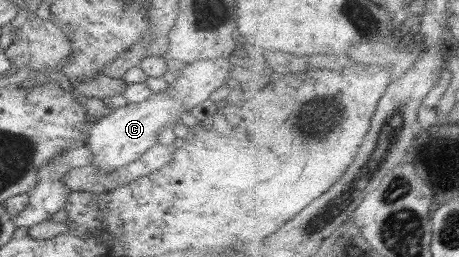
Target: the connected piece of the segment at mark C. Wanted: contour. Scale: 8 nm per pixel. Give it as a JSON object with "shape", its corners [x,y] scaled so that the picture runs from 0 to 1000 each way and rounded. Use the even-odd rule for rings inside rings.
{"shape":[[[331,362],[309,397],[246,420],[237,444],[194,482],[192,541],[183,564],[196,588],[198,642],[207,642],[211,665],[235,673],[288,634],[342,556],[349,506],[370,475],[390,471],[399,440],[394,405],[362,362]]]}

